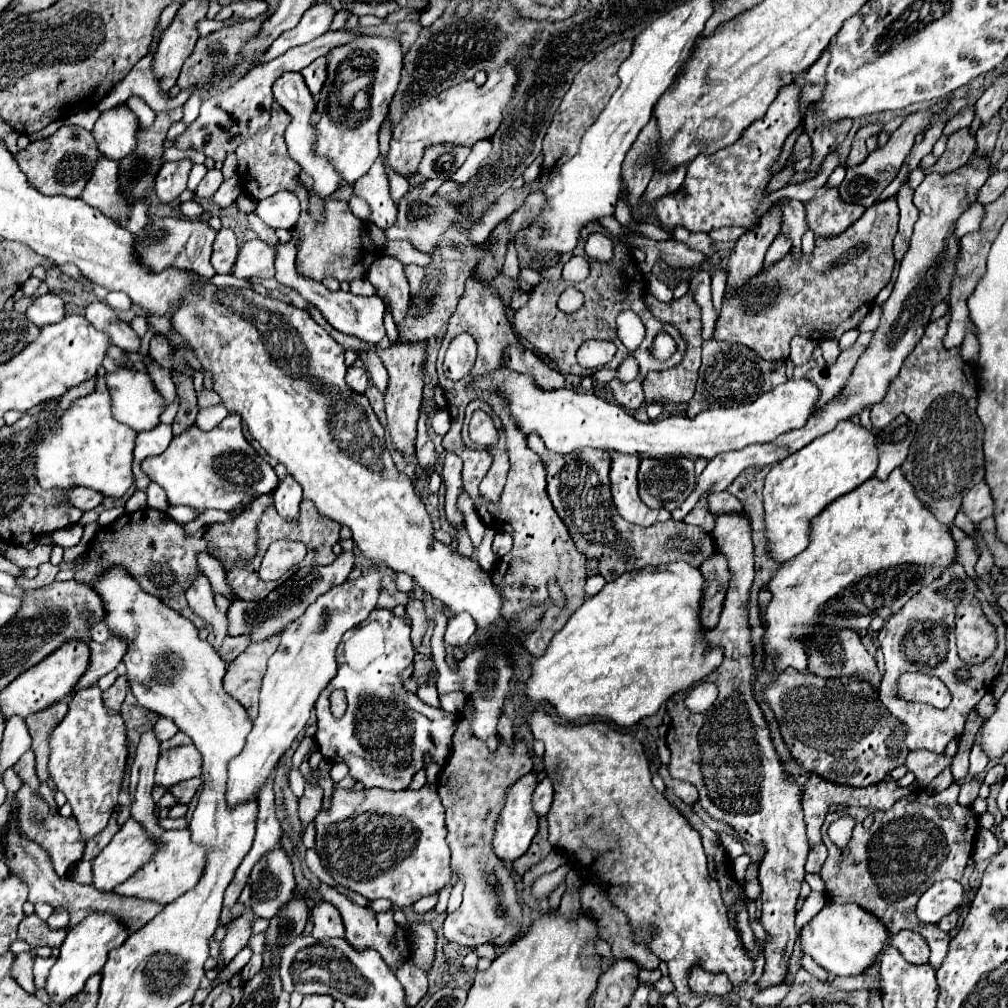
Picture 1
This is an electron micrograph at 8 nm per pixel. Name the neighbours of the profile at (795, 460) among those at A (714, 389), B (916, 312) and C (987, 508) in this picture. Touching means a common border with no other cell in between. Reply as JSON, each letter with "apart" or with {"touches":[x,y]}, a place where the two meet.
{"A":"apart","B":{"touches":[811,441]},"C":"apart"}

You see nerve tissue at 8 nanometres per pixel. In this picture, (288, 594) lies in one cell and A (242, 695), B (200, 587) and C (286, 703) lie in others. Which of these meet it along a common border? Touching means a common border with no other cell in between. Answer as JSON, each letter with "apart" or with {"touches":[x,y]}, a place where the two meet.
{"A":{"touches":[265,638]},"B":{"touches":[228,624]},"C":{"touches":[311,603]}}

